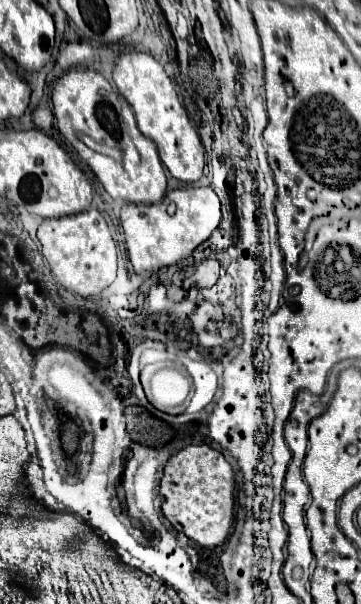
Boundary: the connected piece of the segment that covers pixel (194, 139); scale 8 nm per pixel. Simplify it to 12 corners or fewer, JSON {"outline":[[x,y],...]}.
{"outline":[[149,52],[113,80],[171,176],[197,182],[205,150],[165,68]]}

